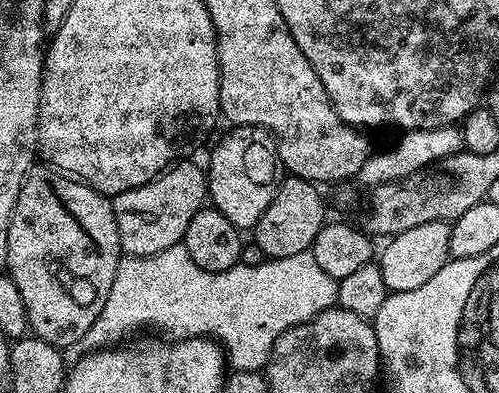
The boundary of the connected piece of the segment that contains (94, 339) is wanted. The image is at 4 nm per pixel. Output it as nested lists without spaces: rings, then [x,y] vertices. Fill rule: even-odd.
[[[182,243],[174,244],[169,246],[169,250],[161,250],[161,254],[124,255],[120,259],[113,286],[109,289],[109,298],[105,298],[105,306],[101,306],[97,322],[85,330],[85,338],[72,344],[69,352],[73,354],[72,357],[79,358],[101,348],[122,345],[126,341],[123,339],[133,335],[138,328],[156,328],[167,335],[164,337],[177,340],[188,340],[194,336],[208,337],[223,349],[226,363],[234,371],[258,372],[266,369],[273,346],[285,330],[309,322],[326,308],[336,307],[338,298],[339,281],[329,278],[329,274],[317,266],[317,258],[313,258],[311,251],[292,254],[280,260],[269,258],[261,266],[238,263],[224,272],[210,272],[201,270],[201,266],[189,258],[189,250],[185,250]]]

